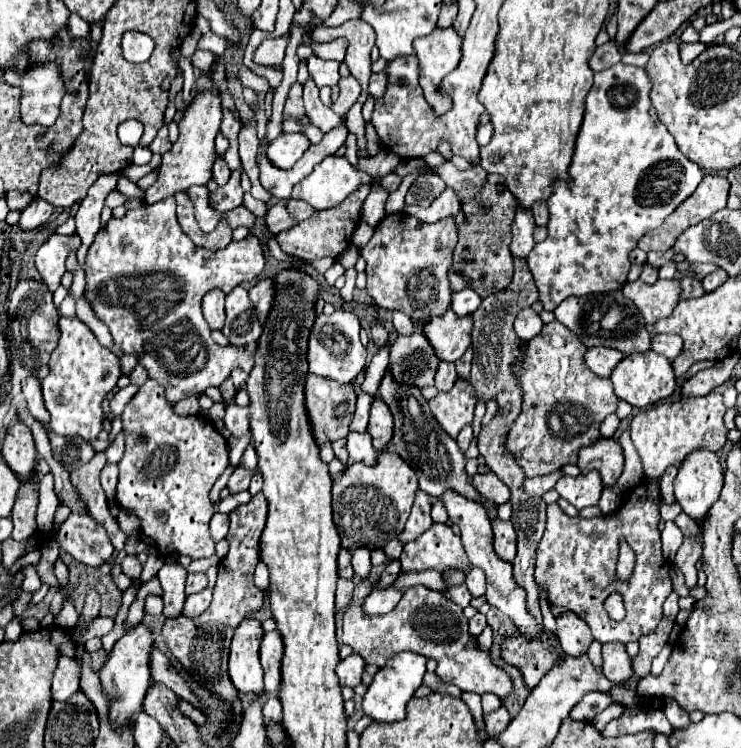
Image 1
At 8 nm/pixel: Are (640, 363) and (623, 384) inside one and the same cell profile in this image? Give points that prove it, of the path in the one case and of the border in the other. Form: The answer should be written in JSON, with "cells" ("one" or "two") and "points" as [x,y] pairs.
{"cells":"one","points":[[629,373]]}

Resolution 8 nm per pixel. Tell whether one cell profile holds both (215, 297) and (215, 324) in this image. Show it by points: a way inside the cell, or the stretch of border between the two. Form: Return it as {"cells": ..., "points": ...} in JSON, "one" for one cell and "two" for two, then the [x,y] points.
{"cells":"one","points":[[213,311]]}

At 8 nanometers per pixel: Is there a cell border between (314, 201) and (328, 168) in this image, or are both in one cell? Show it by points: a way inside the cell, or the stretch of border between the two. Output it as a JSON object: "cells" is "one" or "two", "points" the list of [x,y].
{"cells":"one","points":[[329,184]]}

